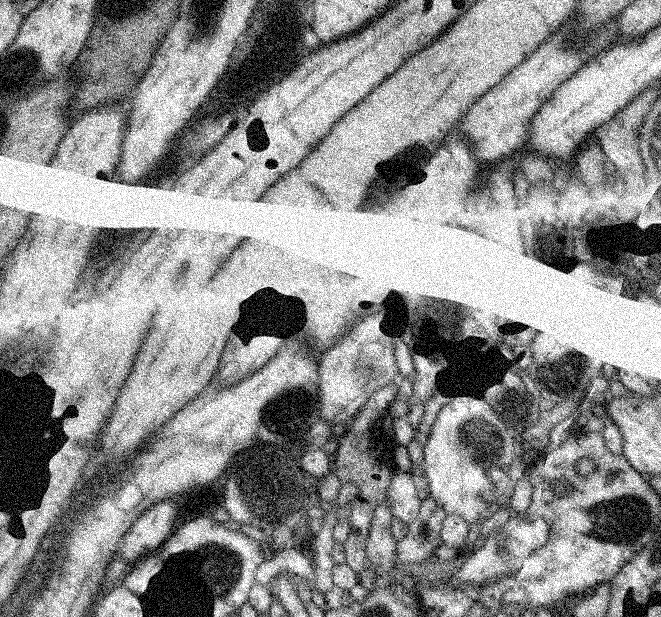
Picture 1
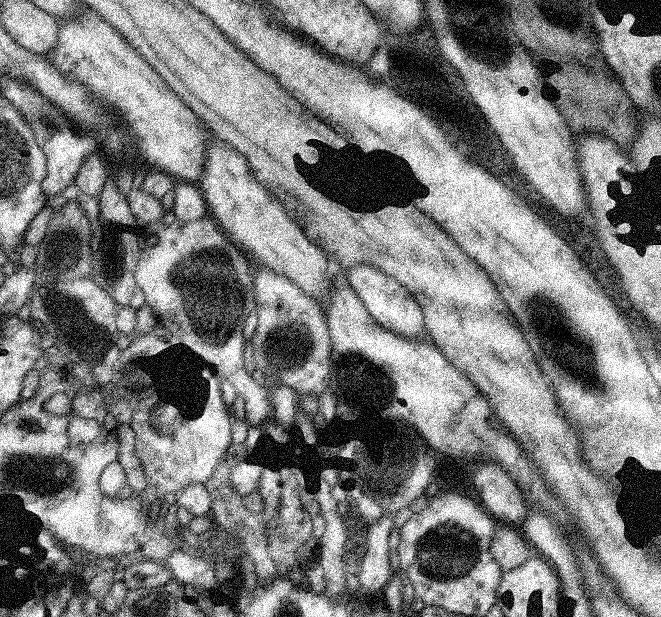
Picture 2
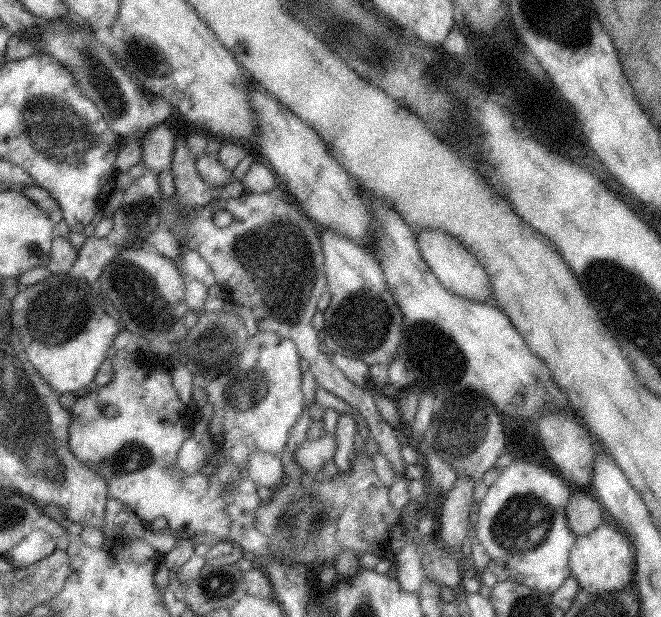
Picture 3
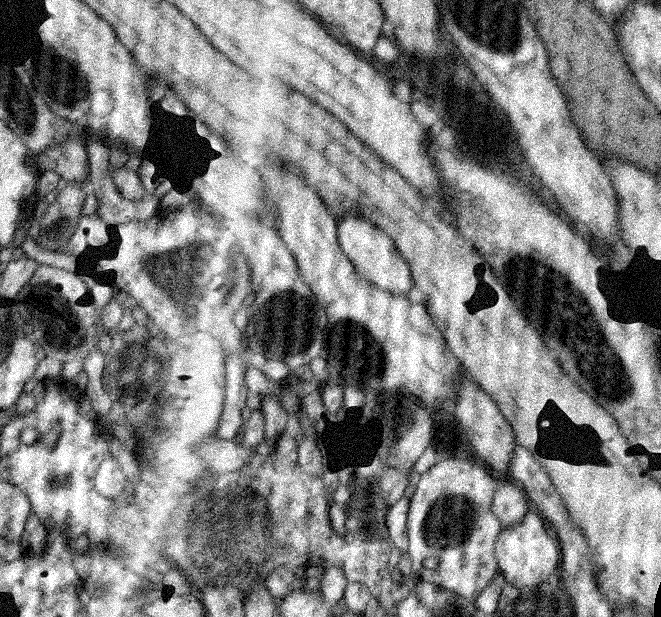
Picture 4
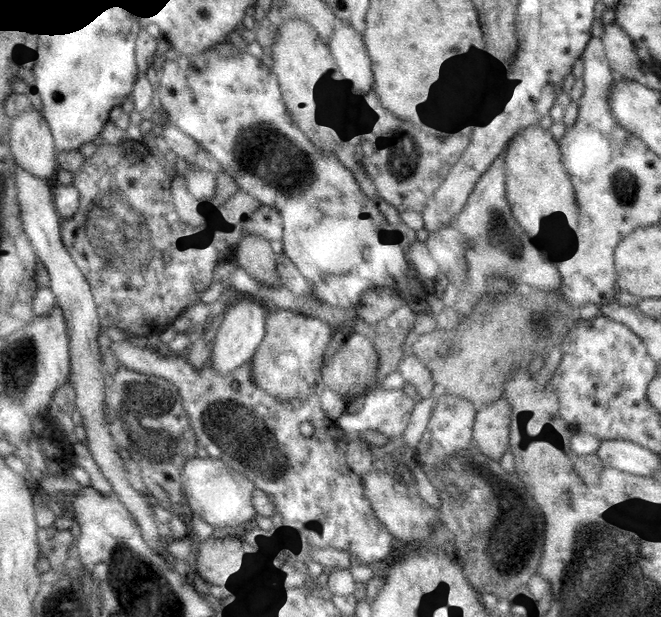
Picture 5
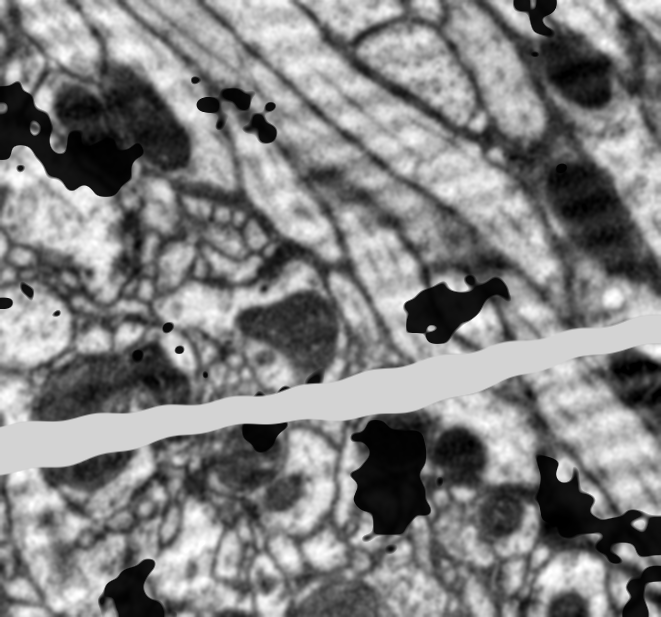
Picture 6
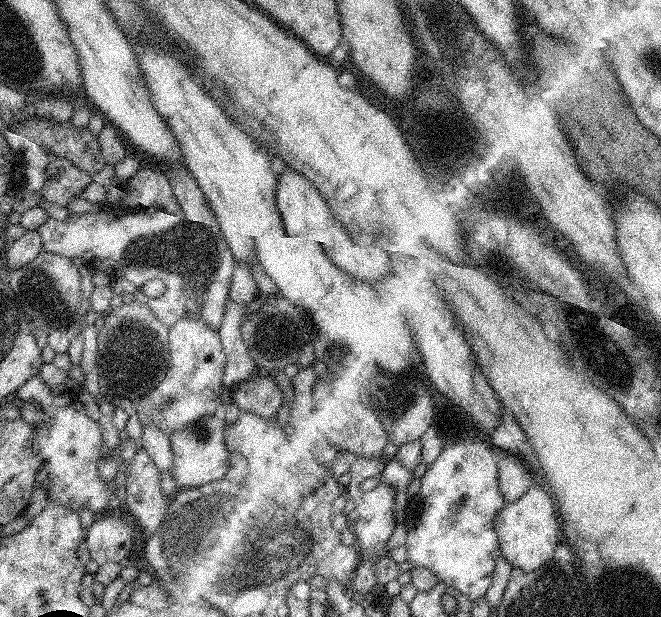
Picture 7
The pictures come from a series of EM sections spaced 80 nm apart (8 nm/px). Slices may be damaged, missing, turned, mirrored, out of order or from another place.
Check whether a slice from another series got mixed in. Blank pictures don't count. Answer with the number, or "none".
5

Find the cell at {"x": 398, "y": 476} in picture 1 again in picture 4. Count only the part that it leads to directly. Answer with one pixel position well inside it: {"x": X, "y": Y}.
{"x": 221, "y": 455}

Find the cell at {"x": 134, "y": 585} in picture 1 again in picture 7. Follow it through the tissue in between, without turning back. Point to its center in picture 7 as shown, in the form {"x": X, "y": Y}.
{"x": 513, "y": 477}

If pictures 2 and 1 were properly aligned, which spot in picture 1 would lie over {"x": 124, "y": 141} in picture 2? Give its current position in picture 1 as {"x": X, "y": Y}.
{"x": 562, "y": 119}

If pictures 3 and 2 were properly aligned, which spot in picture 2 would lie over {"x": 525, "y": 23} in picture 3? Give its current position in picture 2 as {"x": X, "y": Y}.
{"x": 455, "y": 48}

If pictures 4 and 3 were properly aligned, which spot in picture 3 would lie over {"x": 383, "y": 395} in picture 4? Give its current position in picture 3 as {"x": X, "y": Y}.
{"x": 457, "y": 394}

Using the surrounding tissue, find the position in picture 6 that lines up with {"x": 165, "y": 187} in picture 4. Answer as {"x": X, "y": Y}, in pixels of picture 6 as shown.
{"x": 269, "y": 250}

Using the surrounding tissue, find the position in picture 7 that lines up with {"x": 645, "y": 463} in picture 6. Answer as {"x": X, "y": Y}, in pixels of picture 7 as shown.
{"x": 538, "y": 366}

